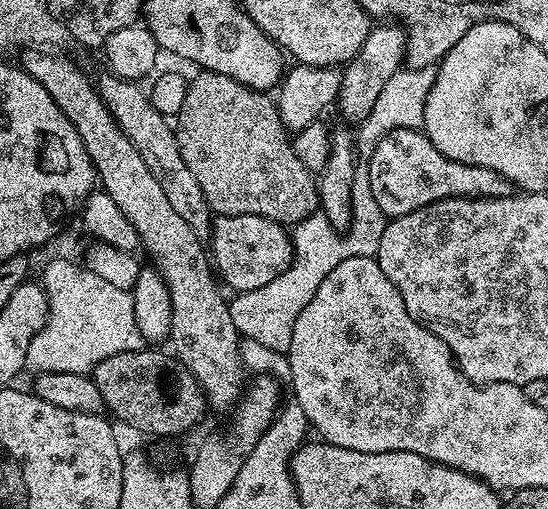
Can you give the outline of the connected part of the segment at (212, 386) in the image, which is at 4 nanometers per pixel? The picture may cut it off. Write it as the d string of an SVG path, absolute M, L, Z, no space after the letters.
M40 50L25 52L28 53L22 61L24 71L31 74L38 82L42 82L42 86L46 86L54 102L58 102L66 118L70 118L70 122L78 130L78 136L82 138L82 144L86 146L86 152L90 154L93 166L96 167L99 187L108 192L110 198L118 202L118 208L122 210L122 214L130 218L140 238L143 251L146 250L152 255L151 263L162 274L170 290L171 302L174 306L174 326L170 344L176 347L174 349L176 359L186 366L186 370L190 370L190 374L194 374L194 378L202 386L204 396L208 400L208 407L213 413L215 411L231 413L240 403L246 387L246 379L244 380L246 369L241 348L242 337L240 331L234 326L234 318L230 318L229 297L220 293L222 284L214 271L214 263L205 241L203 244L200 241L203 239L190 226L190 222L186 222L186 218L180 217L178 210L170 206L165 192L162 191L162 186L158 186L158 178L150 174L150 166L142 162L142 154L138 154L138 150L134 150L134 142L126 138L114 114L104 104L104 99L100 96L99 87L94 80L91 80L68 56L43 56L40 53L43 51Z

